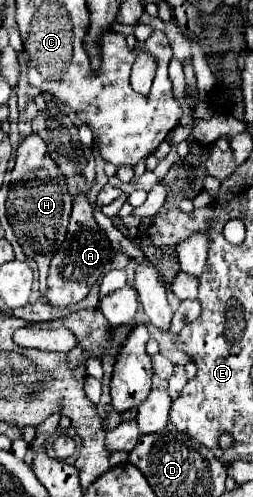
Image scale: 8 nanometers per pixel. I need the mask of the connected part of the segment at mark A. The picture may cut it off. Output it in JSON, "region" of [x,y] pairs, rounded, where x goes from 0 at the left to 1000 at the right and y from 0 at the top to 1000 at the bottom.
{"region":[[[296,392],[289,396],[289,429],[281,429],[281,449],[265,461],[265,481],[241,489],[233,509],[209,517],[202,537],[194,537],[194,586],[186,602],[217,618],[265,618],[289,610],[312,610],[344,598],[352,581],[415,553],[439,545],[439,525],[447,525],[455,505],[431,493],[431,481],[407,461],[368,441],[368,412],[336,392]]]}

